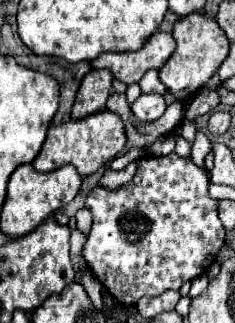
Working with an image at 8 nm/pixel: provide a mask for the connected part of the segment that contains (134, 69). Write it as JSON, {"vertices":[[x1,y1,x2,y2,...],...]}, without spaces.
{"vertices":[[156,31,142,49,130,53,102,53,92,61,94,69,110,69,118,81,126,85,138,83,148,69,160,69,168,57,174,53,172,33]]}

